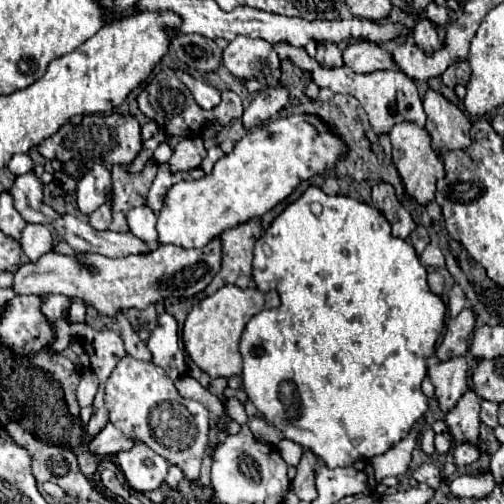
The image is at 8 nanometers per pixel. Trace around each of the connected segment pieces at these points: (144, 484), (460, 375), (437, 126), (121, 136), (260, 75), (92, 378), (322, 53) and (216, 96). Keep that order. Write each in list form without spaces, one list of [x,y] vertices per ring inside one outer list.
[[[135,443],[129,451],[121,451],[117,455],[117,465],[127,483],[141,493],[159,489],[169,469],[169,463],[143,443]]]
[[[453,357],[449,361],[439,361],[429,369],[429,377],[435,385],[435,395],[443,411],[449,411],[467,387],[467,357]]]
[[[427,89],[423,97],[423,107],[427,115],[425,129],[431,135],[433,147],[437,151],[467,149],[471,145],[469,117],[465,117],[465,113],[455,103],[445,99],[441,91]]]
[[[87,115],[83,117],[83,121],[79,125],[67,123],[63,125],[55,135],[47,137],[37,151],[45,157],[45,159],[57,159],[57,161],[69,161],[79,159],[83,163],[87,163],[89,159],[97,163],[105,163],[105,165],[115,165],[115,163],[129,163],[137,157],[141,149],[141,127],[137,123],[135,117],[123,117],[123,115]]]
[[[235,37],[223,49],[223,65],[239,79],[265,81],[279,69],[279,57],[271,43],[251,37]]]
[[[91,369],[83,371],[81,383],[79,383],[79,387],[77,387],[77,399],[79,399],[79,405],[81,405],[81,407],[87,407],[87,405],[93,403],[95,393],[97,393],[97,387],[99,387],[97,375],[95,375]]]
[[[319,43],[317,45],[317,55],[315,59],[325,65],[325,67],[341,67],[343,65],[343,59],[341,59],[341,51],[337,47],[337,43]]]
[[[175,71],[175,73],[189,87],[189,91],[193,93],[193,97],[195,97],[195,101],[197,101],[197,105],[201,109],[213,109],[213,107],[217,107],[221,103],[221,91],[219,89],[215,89],[215,87],[195,79],[195,77],[191,77],[185,71]]]

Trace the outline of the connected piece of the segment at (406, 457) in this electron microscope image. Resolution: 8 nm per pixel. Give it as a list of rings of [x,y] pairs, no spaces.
[[[425,419],[421,421],[421,425],[417,425],[407,439],[401,439],[397,445],[393,445],[387,453],[379,455],[379,457],[373,457],[371,463],[373,463],[373,471],[375,471],[375,477],[377,479],[383,479],[383,477],[389,477],[389,475],[401,475],[407,471],[409,467],[409,461],[411,461],[411,453],[417,445],[417,439],[419,439],[419,433],[421,429],[425,427]]]

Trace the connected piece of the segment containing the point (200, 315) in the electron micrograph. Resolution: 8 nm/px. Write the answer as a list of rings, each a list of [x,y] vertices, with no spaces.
[[[225,285],[215,295],[205,297],[191,309],[183,327],[183,343],[189,357],[199,365],[199,369],[209,373],[211,377],[231,377],[235,373],[241,373],[239,339],[247,321],[263,307],[265,295],[255,285],[247,289],[239,289],[237,285]]]

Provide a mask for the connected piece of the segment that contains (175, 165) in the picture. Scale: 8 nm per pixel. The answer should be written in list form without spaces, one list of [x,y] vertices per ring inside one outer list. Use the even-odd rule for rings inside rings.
[[[189,137],[181,139],[173,151],[173,157],[169,159],[171,173],[189,171],[193,167],[199,167],[205,157],[205,145],[201,137]]]

